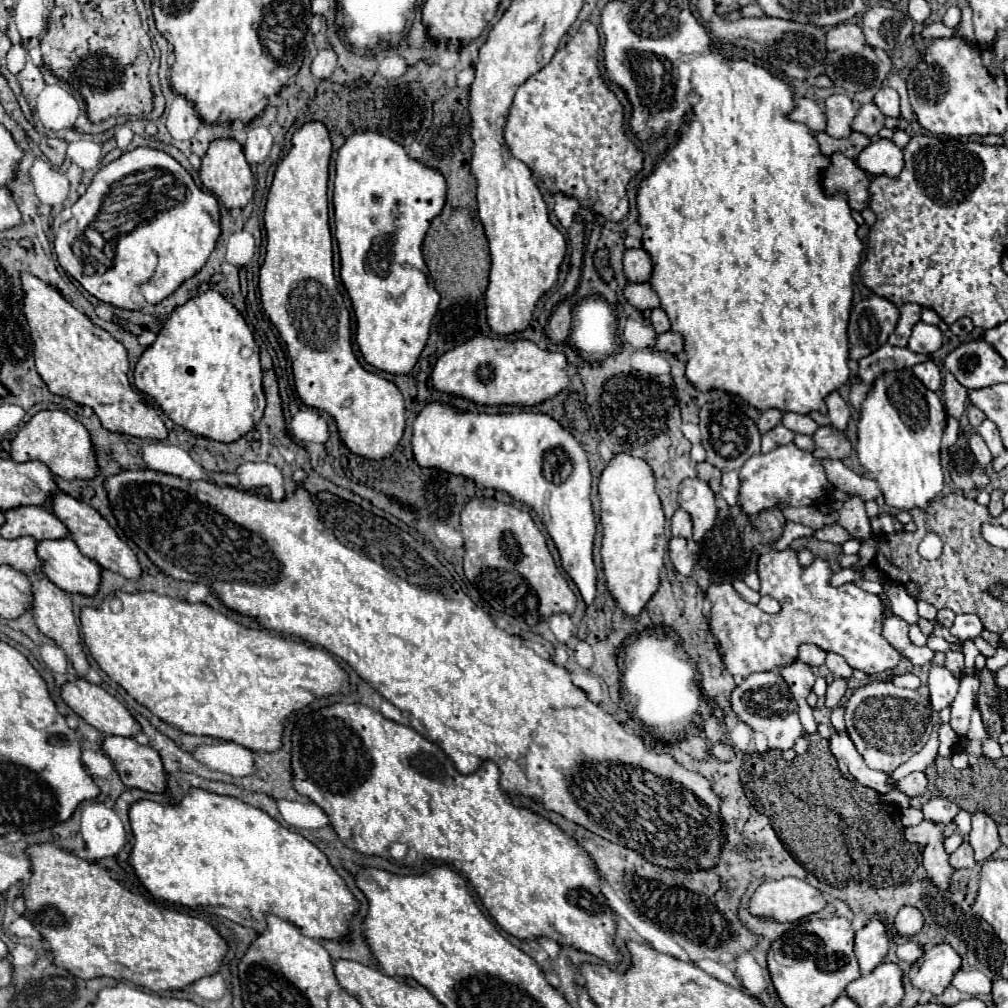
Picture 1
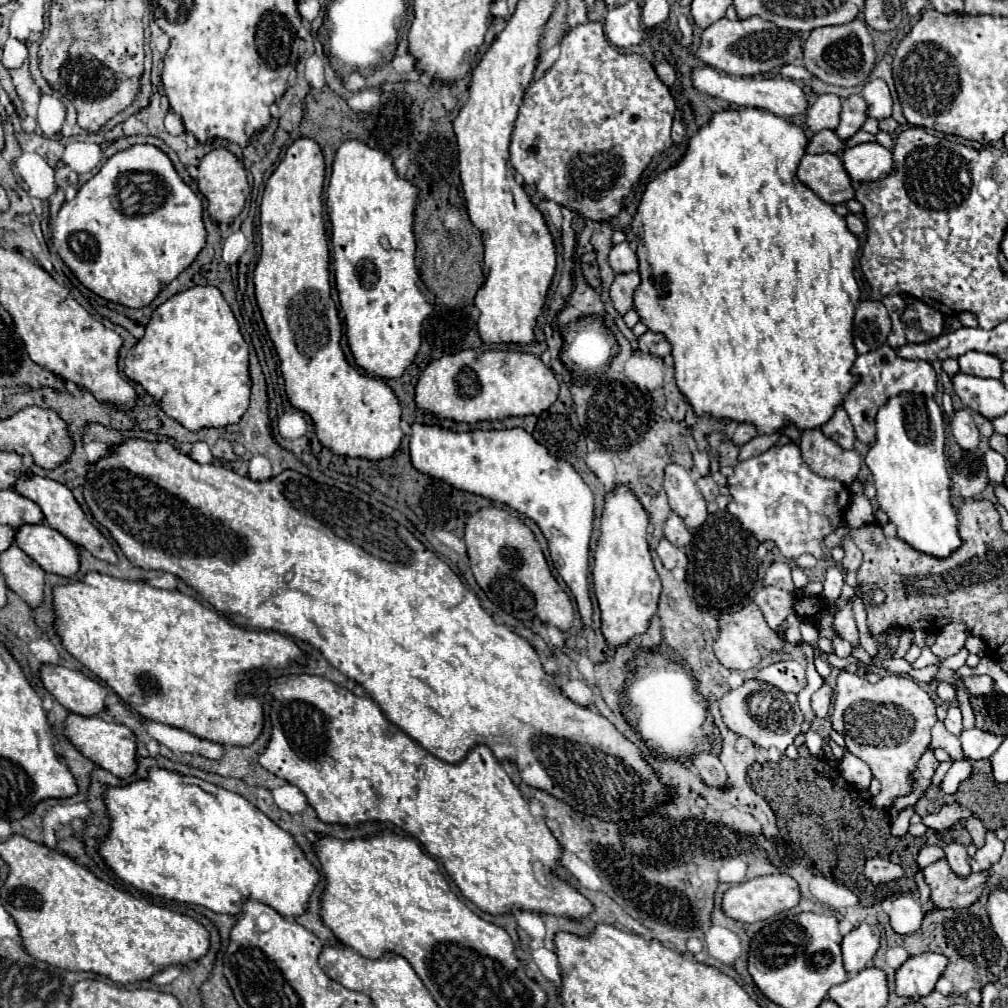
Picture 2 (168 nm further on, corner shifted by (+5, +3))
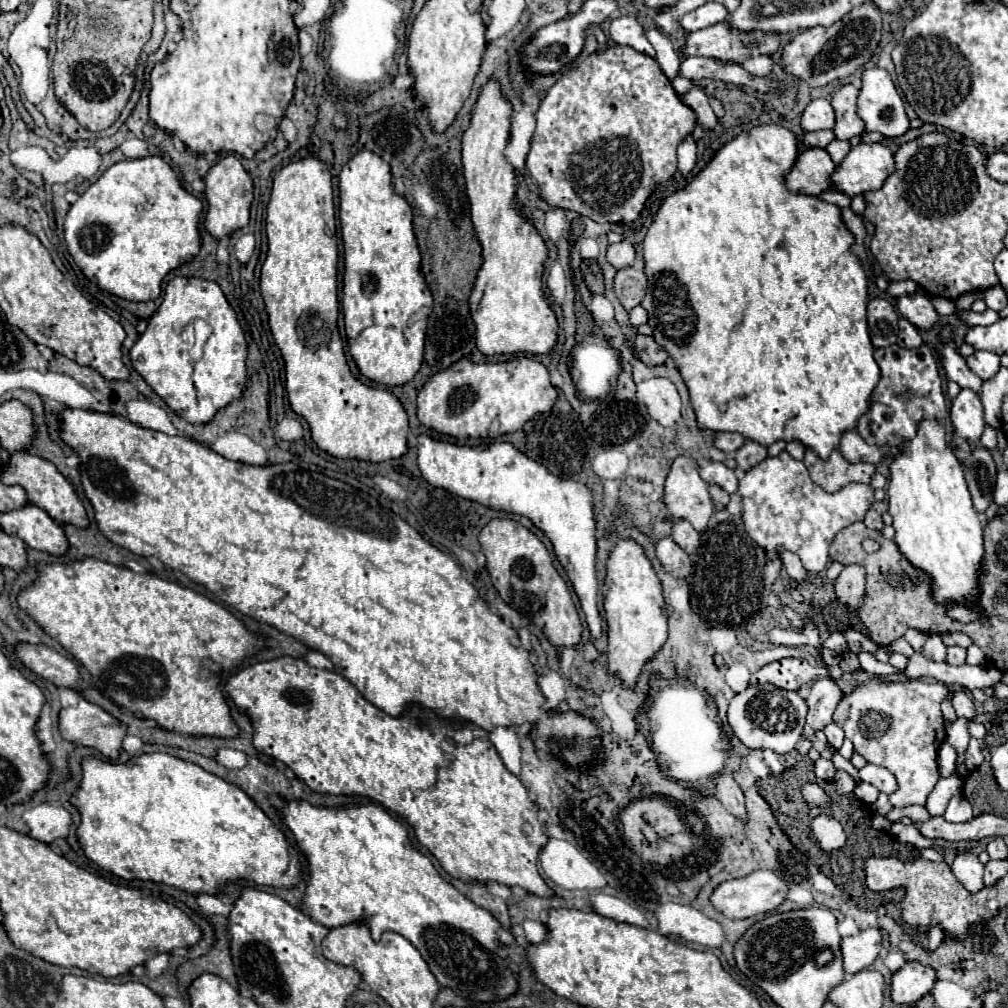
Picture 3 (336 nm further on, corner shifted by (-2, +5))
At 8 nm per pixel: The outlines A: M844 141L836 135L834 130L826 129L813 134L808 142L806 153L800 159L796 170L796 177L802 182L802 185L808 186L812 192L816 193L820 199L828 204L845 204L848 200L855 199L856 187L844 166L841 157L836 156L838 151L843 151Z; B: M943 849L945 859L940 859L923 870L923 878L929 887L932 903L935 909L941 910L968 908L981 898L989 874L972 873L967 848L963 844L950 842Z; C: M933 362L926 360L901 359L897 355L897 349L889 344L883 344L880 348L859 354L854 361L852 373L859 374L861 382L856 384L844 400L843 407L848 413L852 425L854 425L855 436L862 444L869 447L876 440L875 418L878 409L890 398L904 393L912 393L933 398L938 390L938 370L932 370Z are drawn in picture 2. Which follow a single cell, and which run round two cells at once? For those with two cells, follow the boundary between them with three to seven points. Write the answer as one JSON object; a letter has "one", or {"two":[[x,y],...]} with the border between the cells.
{"A":{"two":[[806,153],[828,152],[835,155]]},"B":{"two":[[945,858],[949,867],[958,876],[966,877],[971,873]]},"C":"one"}

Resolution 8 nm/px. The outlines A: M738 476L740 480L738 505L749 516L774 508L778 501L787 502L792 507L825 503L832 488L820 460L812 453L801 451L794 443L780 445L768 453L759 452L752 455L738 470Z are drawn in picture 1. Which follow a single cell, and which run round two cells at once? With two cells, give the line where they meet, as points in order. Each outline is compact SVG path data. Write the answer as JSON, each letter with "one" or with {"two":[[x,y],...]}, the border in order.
{"A":"one"}

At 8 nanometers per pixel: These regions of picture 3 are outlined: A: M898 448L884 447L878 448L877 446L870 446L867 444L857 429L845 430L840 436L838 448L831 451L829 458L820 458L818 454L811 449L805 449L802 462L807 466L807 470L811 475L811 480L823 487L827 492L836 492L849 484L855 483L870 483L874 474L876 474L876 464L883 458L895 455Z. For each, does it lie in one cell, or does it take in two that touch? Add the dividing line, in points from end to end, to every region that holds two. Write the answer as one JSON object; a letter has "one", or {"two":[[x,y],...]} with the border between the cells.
{"A":{"two":[[837,449],[849,461],[865,460],[874,465]]}}

